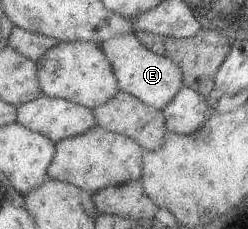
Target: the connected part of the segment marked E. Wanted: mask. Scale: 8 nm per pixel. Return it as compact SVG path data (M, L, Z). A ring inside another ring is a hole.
M136 33L113 37L102 45L118 73L121 90L138 96L155 108L165 110L188 86L183 67L174 58L147 48Z

